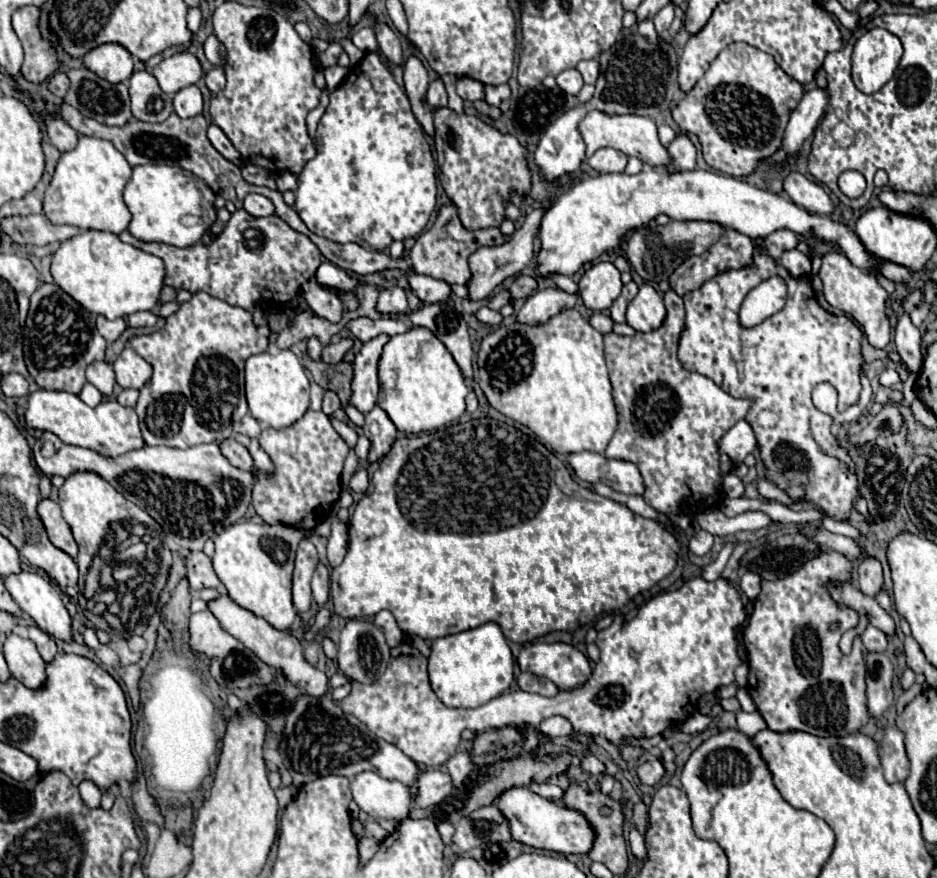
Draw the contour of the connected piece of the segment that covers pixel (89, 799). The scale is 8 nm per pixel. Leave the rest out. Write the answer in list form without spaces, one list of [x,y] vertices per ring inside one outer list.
[[[82,782],[80,786],[80,796],[82,796],[82,800],[84,800],[84,804],[88,806],[88,808],[100,808],[100,796],[102,796],[102,792],[96,788],[96,784],[92,784],[92,782]]]

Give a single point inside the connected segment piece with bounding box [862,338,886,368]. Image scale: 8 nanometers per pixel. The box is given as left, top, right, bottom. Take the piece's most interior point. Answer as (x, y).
(869, 354)

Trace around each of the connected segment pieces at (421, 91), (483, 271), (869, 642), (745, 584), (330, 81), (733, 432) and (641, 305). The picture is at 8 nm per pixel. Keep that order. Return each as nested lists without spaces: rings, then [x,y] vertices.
[[[410,56],[404,68],[404,90],[412,104],[412,112],[424,132],[434,138],[434,124],[432,124],[432,112],[426,104],[426,90],[428,90],[428,70],[422,64],[418,56]]]
[[[534,210],[532,214],[528,214],[526,220],[524,220],[524,224],[522,224],[522,228],[516,230],[508,242],[504,242],[500,246],[480,246],[476,252],[470,254],[468,266],[470,266],[470,274],[472,276],[470,276],[468,284],[466,284],[466,288],[468,288],[468,300],[472,300],[472,302],[484,300],[498,284],[502,284],[504,278],[520,274],[532,262],[532,256],[534,256],[532,238],[534,238],[534,234],[538,230],[542,214],[544,214],[544,210]]]
[[[868,624],[868,628],[862,634],[862,642],[868,648],[868,652],[884,652],[888,646],[888,636],[882,630],[878,630],[876,626]]]
[[[746,572],[746,574],[742,576],[742,580],[740,580],[740,588],[742,588],[742,592],[744,592],[750,600],[756,600],[758,594],[760,594],[760,590],[762,590],[762,578],[760,578],[760,574],[756,574],[756,572]]]
[[[340,66],[326,68],[324,76],[326,76],[326,88],[328,88],[328,92],[332,92],[342,82],[342,78],[346,76],[346,68],[340,68]]]
[[[740,420],[736,426],[732,426],[724,440],[720,440],[720,452],[728,454],[732,462],[744,462],[744,458],[758,450],[758,440],[752,430],[752,426],[746,420]]]
[[[642,284],[636,298],[628,304],[626,322],[638,332],[652,332],[662,326],[666,318],[666,308],[662,294],[650,284]]]

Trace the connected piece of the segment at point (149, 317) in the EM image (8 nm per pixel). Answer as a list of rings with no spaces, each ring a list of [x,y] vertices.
[[[136,312],[136,314],[130,314],[130,316],[128,316],[128,324],[134,326],[134,328],[154,326],[156,320],[158,320],[158,316],[152,314],[152,312]]]

